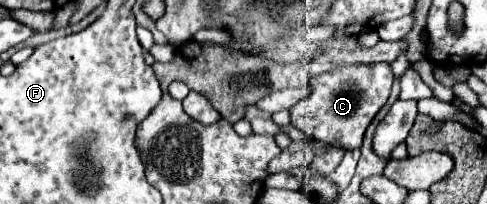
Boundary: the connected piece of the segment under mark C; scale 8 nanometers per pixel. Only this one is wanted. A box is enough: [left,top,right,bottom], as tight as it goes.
[290,62,392,150]

